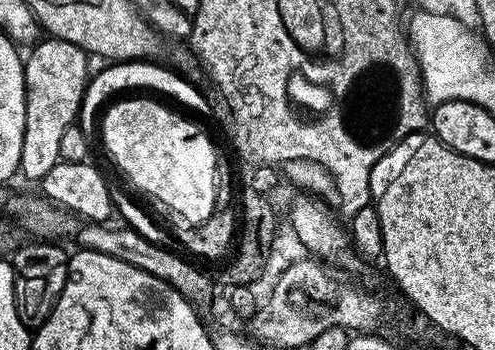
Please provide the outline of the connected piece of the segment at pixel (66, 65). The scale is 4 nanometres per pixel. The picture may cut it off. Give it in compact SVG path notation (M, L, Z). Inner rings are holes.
M52 37L42 38L30 51L33 52L24 60L25 128L20 174L40 181L47 177L47 172L56 163L61 162L59 144L63 132L78 122L81 101L85 98L85 89L91 78L91 59L79 45Z

